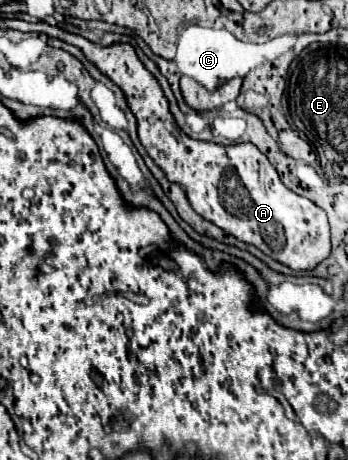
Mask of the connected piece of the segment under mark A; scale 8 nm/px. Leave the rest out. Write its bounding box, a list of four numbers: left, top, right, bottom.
[33,26,331,272]

